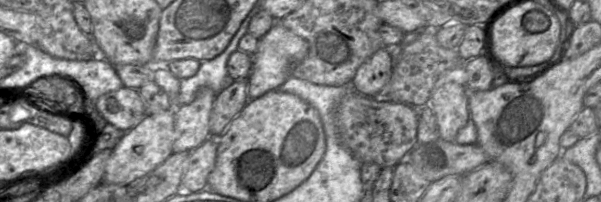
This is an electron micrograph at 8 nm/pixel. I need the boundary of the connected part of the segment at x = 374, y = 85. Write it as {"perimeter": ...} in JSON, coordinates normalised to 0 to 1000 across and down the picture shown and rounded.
{"perimeter":[[[646,238],[627,248],[594,342],[584,401],[596,460],[624,480],[644,421],[652,366],[652,287]]]}

